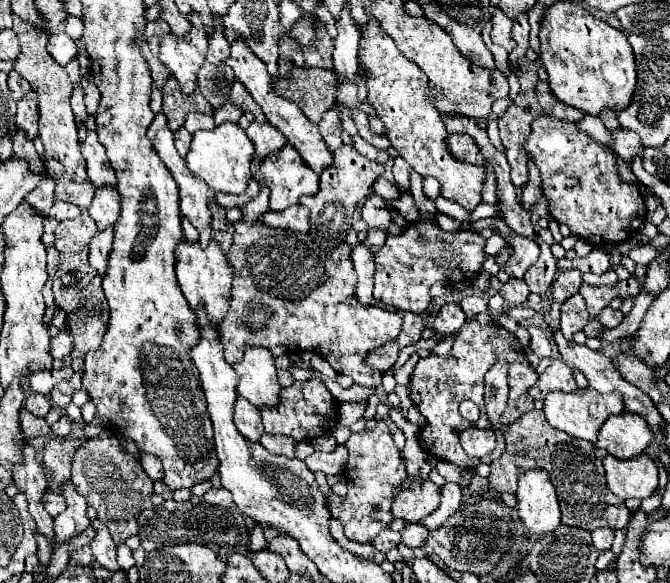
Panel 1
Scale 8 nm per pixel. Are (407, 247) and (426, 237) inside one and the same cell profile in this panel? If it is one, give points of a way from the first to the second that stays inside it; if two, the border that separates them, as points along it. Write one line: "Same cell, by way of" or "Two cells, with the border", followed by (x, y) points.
Same cell, by way of (417, 245)

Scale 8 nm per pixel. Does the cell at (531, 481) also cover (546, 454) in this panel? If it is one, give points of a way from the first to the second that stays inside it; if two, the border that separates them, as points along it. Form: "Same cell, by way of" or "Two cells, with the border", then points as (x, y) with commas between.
Two cells, with the border (515, 494), (517, 492), (517, 481), (521, 475), (533, 469), (545, 470), (549, 474), (551, 483), (557, 492), (562, 524)

